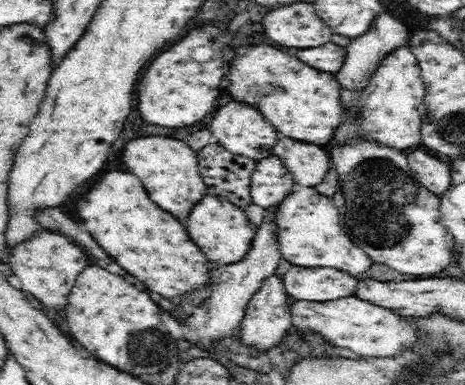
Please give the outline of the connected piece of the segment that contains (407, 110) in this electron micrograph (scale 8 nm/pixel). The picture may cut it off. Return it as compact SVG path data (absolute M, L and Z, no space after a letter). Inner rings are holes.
M401 47L399 51L393 51L387 59L383 59L383 63L377 67L375 75L371 75L369 83L363 85L361 89L347 89L347 87L339 85L339 101L343 107L341 121L333 129L331 139L326 141L329 147L347 147L347 145L355 145L361 141L369 141L369 143L373 141L379 147L405 151L405 149L413 149L419 145L419 129L421 129L421 121L423 121L423 83L419 77L417 59L409 51L409 47Z

